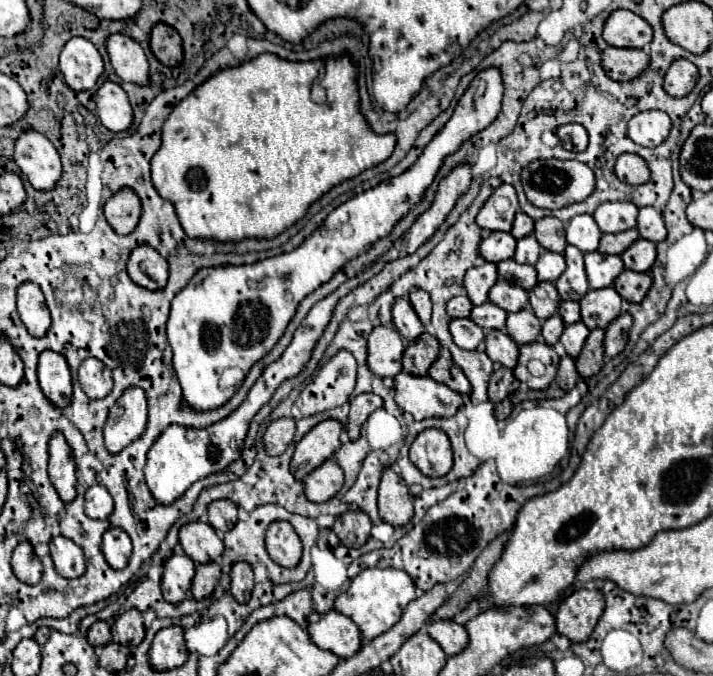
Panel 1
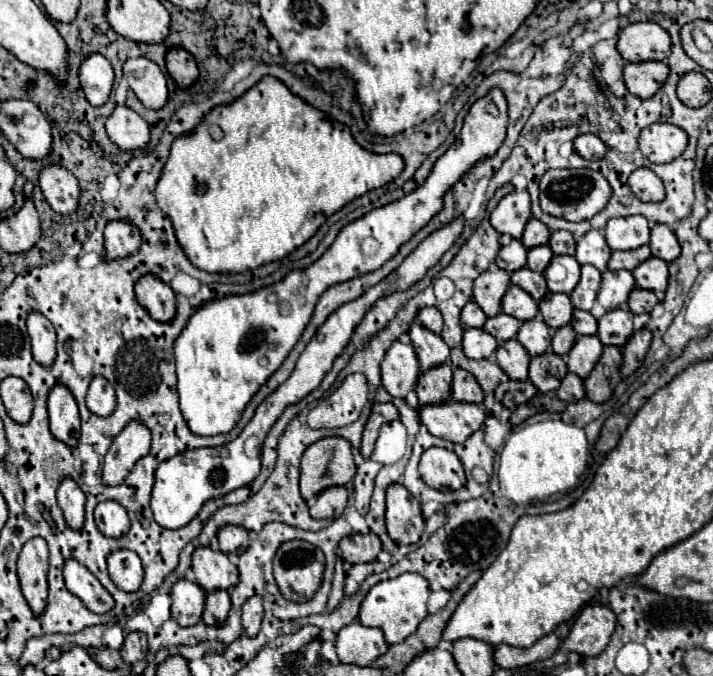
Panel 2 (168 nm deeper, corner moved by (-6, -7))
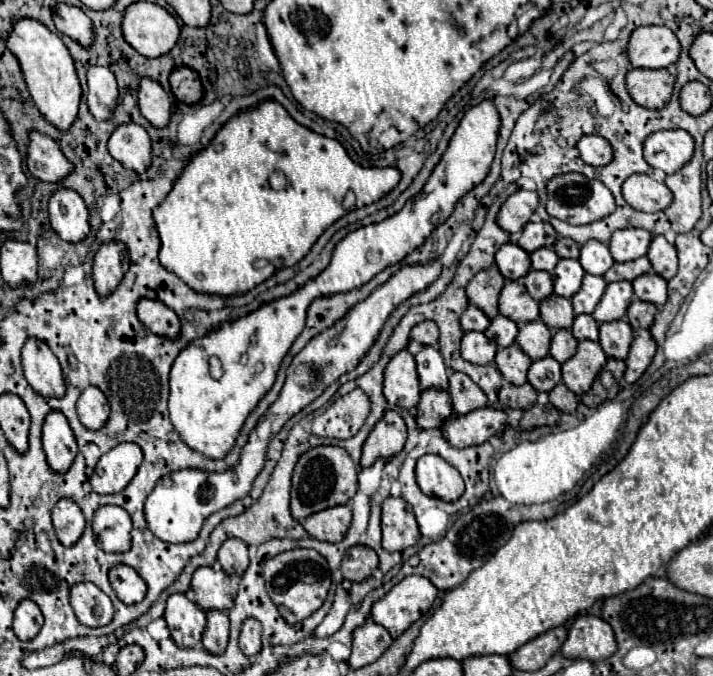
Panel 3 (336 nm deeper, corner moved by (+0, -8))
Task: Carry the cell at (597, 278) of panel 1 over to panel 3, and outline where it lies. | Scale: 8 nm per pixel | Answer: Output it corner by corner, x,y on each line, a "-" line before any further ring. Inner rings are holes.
627,280
609,282
601,302
597,304
597,308
595,308
595,312
591,316
597,322
621,320
627,314
627,306
631,304
631,298
633,298
631,282
627,282

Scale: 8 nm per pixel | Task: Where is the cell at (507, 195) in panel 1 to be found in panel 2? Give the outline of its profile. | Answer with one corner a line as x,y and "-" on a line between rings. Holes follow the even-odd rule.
513,191
505,195
491,213
491,225
499,233
509,233
521,239
525,223
531,219
531,197
527,191

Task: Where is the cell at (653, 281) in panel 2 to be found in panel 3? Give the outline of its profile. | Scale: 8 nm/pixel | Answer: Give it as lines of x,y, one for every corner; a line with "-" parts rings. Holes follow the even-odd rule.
655,272
637,276
633,280
633,290
635,290
635,296
645,302
665,304
665,300
667,300
667,280

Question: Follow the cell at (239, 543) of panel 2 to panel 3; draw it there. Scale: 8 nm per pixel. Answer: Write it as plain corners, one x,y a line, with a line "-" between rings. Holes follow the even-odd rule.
227,538
217,552
217,560
227,574
239,576
243,572
243,568
247,568
247,564
249,564
247,544
239,538

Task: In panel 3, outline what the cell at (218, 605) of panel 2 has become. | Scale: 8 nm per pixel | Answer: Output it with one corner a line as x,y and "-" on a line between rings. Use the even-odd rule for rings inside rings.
209,610
207,612
207,626
203,632
203,646
209,652
223,652
229,638
229,618
223,610

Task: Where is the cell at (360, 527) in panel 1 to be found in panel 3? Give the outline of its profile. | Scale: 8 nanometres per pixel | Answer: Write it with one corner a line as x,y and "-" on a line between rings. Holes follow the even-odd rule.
353,546
343,556
341,572
343,572
343,576
347,580
361,582
361,580
365,580
367,576
373,574
377,564
379,564
379,558
377,558
373,548
369,548
369,546

